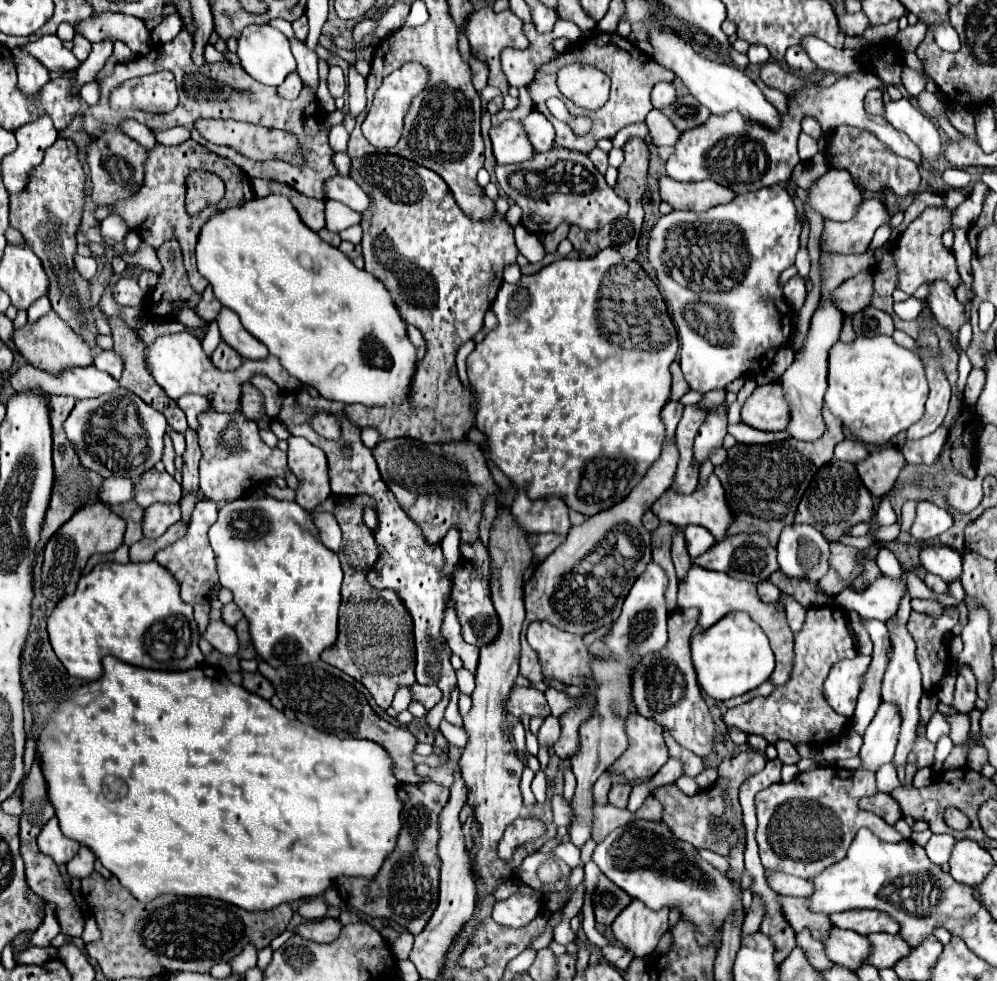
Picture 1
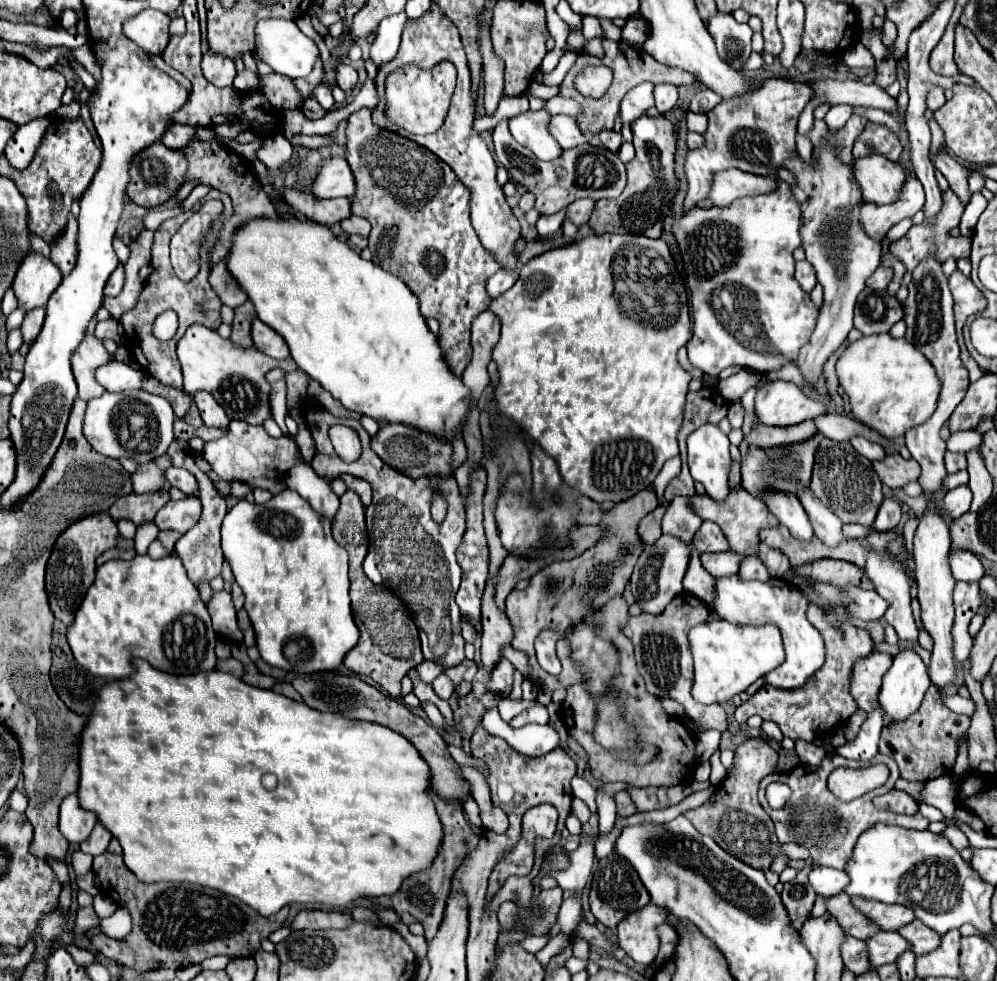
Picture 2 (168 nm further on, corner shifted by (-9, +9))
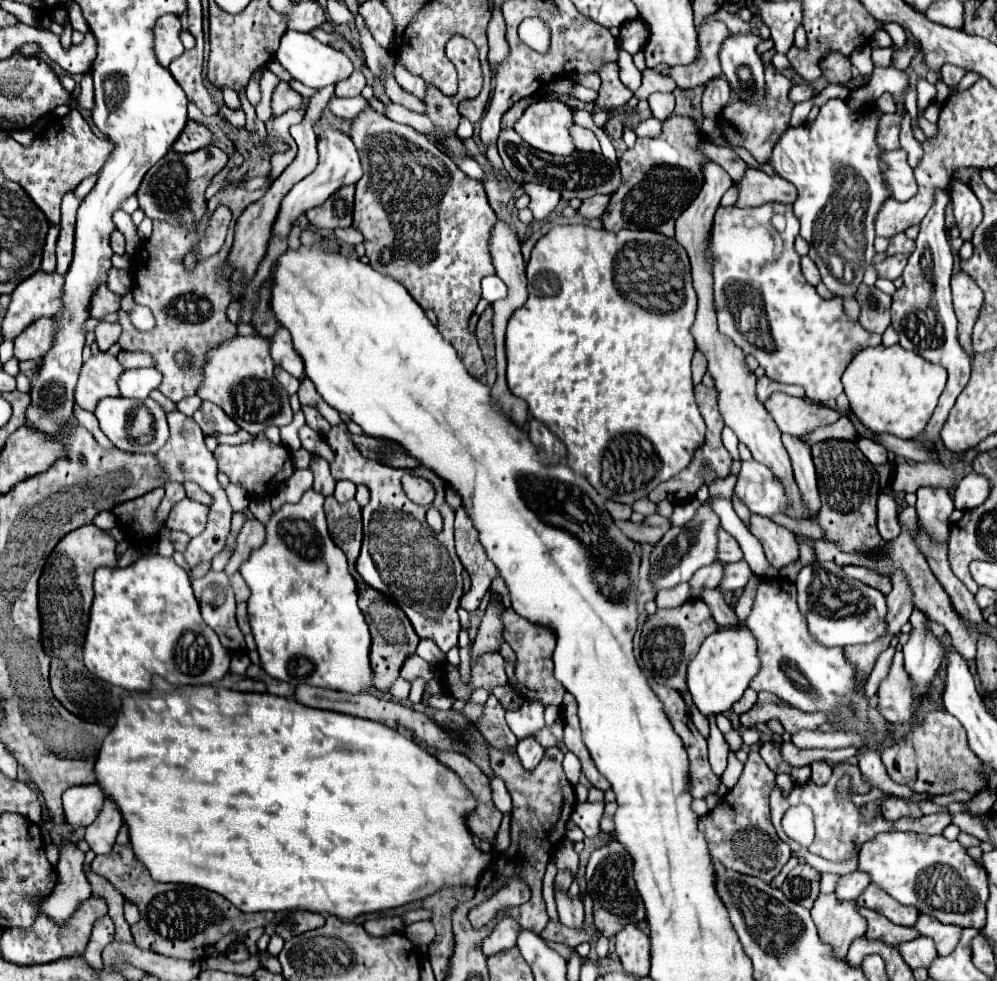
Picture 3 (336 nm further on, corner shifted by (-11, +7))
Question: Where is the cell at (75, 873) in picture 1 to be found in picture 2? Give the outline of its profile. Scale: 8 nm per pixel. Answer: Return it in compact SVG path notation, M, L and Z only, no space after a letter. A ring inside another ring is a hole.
M97 822L91 836L85 842L81 842L81 850L91 854L91 856L99 856L99 854L103 854L107 850L111 838L113 838L111 832L101 822Z

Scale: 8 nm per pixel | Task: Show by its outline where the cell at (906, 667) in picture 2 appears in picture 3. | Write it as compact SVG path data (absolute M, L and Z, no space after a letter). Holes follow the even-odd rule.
M913 610L911 614L911 638L909 642L903 646L903 656L905 656L905 670L911 678L913 684L913 696L923 696L939 666L941 660L945 656L945 650L939 642L939 638L935 638L929 630L927 630L927 616L919 610Z

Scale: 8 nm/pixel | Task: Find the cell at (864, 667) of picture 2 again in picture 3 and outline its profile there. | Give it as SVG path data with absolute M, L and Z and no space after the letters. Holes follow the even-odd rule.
M895 652L893 662L889 666L889 674L881 680L879 690L879 712L883 718L887 718L891 724L907 724L913 718L911 702L915 702L911 694L911 680L907 672L903 670L903 654Z

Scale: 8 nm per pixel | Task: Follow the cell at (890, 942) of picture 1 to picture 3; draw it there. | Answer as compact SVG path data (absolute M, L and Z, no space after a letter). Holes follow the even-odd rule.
M927 914L919 916L919 920L915 922L915 930L921 936L927 936L927 938L931 938L935 942L937 956L947 956L957 946L959 936L961 936L959 926L945 926L935 918L931 920L931 916L927 916Z

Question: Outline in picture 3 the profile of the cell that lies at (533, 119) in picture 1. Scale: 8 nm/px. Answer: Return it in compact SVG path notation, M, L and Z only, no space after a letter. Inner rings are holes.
M573 124L571 126L571 138L573 138L573 144L575 144L575 148L579 152L595 152L595 154L601 152L599 140L597 140L597 136L589 128Z

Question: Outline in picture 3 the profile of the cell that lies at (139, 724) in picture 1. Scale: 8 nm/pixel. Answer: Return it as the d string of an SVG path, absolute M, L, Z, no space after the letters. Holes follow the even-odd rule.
M153 676L151 688L148 693L133 693L124 700L115 726L101 744L95 762L95 778L97 786L105 792L105 798L117 804L123 824L129 830L135 858L145 864L155 882L179 882L207 888L225 896L241 912L309 910L351 920L359 914L397 908L421 900L439 890L443 884L475 886L483 868L491 864L489 854L475 848L471 832L463 822L465 814L475 808L475 800L461 784L459 776L395 728L387 728L383 722L371 722L367 718L315 710L295 702L293 698L267 692L235 692L219 686L171 686L161 676Z

